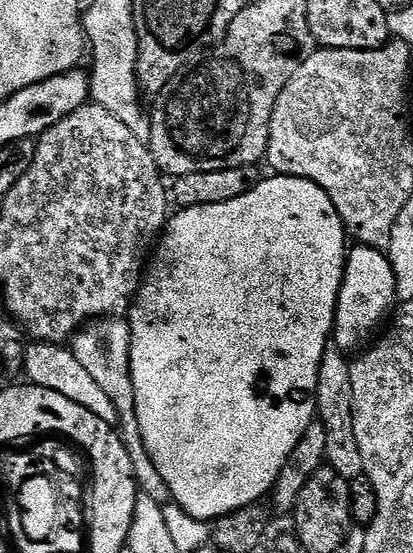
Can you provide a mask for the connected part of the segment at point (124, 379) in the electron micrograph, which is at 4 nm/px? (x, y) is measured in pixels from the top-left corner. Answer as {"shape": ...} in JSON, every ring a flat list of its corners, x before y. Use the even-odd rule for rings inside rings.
{"shape":[[121,317,103,318,95,320,82,327,72,339,72,349,76,360,89,372,92,380,100,384,100,388,107,394,108,400,116,404,118,422,120,423,120,437,126,444,126,451,132,460,134,479,138,482,141,493,152,496,156,504,161,506,171,505,170,489,164,484,156,464,152,464,152,456,148,456,148,448,144,448,144,436,140,436,140,424,136,420,136,396,132,384,132,368,130,367,130,323]]}

